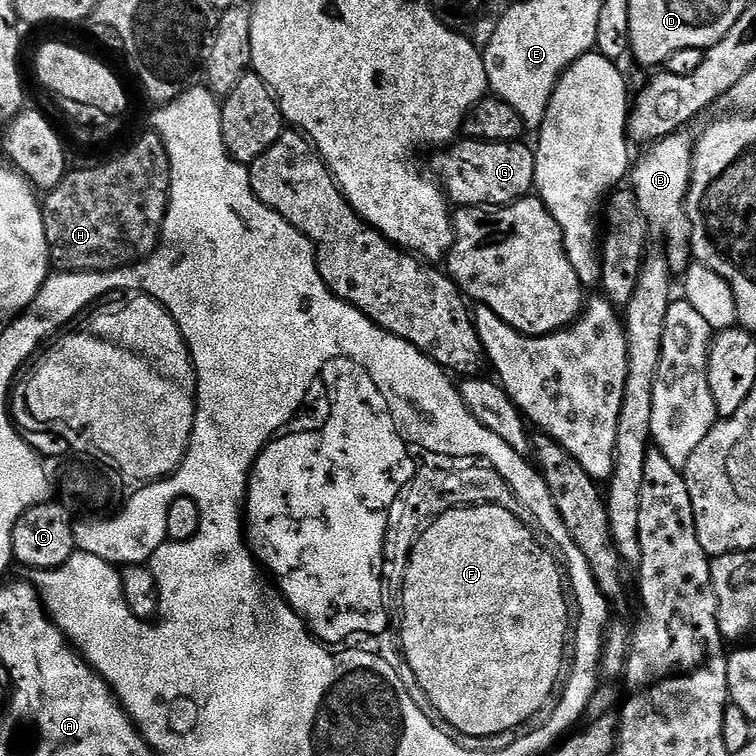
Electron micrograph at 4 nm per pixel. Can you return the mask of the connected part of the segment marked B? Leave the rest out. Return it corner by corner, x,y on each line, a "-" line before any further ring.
677,134
664,140
655,141
640,161
635,161
630,172
630,188
636,193
641,204
642,214
648,220
649,229
664,239
668,264
673,273
683,274
688,271
692,255
692,227
688,221
686,201
688,188
692,185
693,137

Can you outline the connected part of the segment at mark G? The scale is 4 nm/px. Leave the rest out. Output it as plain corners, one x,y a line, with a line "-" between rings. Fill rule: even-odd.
460,138
440,160
439,183
456,206
499,206
522,200
536,183
536,153
524,142
494,144
487,140

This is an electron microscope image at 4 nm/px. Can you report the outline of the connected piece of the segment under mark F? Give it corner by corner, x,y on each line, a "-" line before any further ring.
503,503
470,504
459,508
449,508
447,512
437,516
417,535
408,552
408,567
404,569
404,587
400,589
398,605
398,647
404,653
407,671
412,671
418,687
424,691
426,699
432,703
431,711
435,713
453,733
464,736
500,736
503,732
515,733
531,716
536,716
544,708
548,699
553,699
552,691
562,680
566,668
566,652
564,647
570,644
570,600
566,595
566,576
558,563
557,557
547,552
536,541
537,533
527,528
511,507

